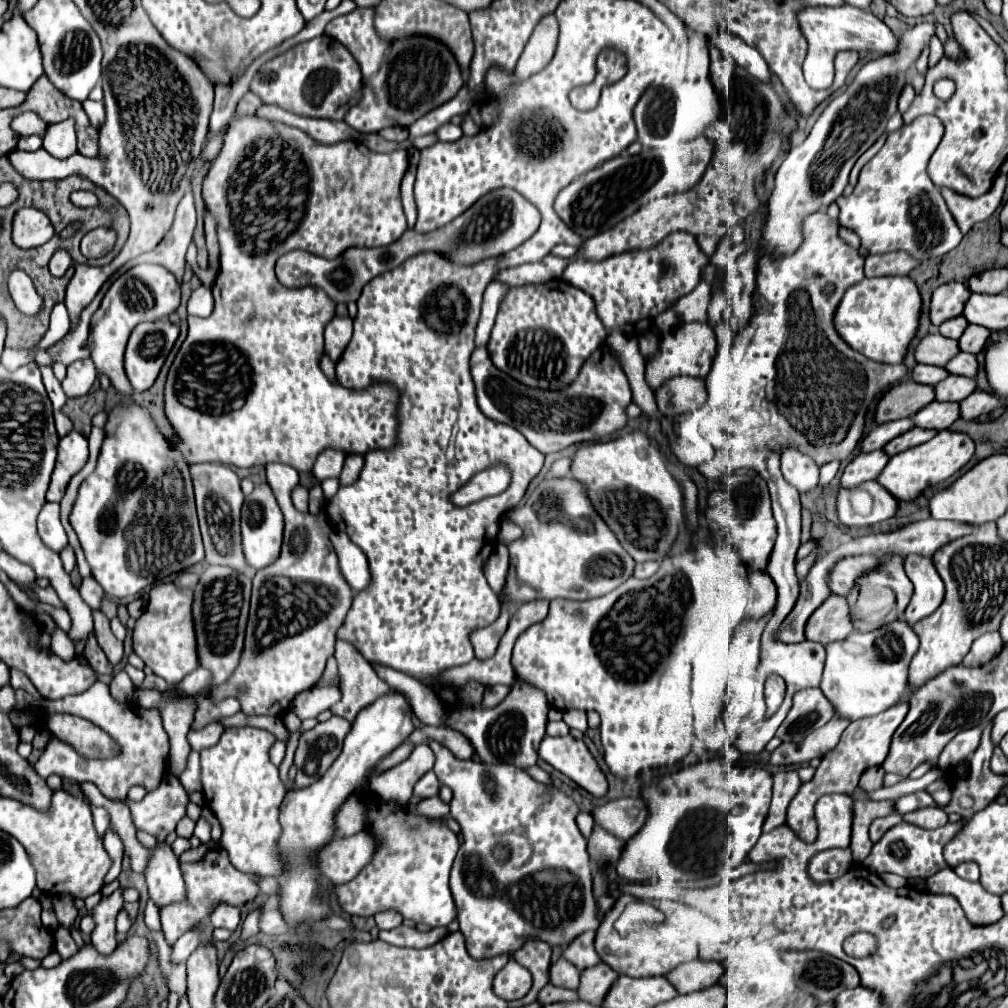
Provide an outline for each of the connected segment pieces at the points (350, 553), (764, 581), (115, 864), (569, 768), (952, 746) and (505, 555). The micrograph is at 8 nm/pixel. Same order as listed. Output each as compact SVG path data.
M344 534L344 550L336 550L340 558L340 570L346 578L346 582L354 588L354 592L360 592L370 586L370 568L364 552Z
M754 568L748 570L748 581L750 600L748 600L746 618L758 620L764 614L768 614L770 608L776 604L776 588L774 588L774 582L770 580L770 576L766 576L766 572L754 572Z
M108 830L106 836L104 836L104 848L106 848L108 856L112 858L112 866L110 866L110 870L108 870L106 878L104 878L104 886L106 886L112 880L116 880L118 874L120 874L120 868L122 868L122 840L114 832Z
M570 734L562 738L546 736L540 744L540 758L544 758L548 764L552 764L556 770L566 774L596 798L602 798L608 792L606 776L584 740L578 740Z
M970 728L970 730L958 732L958 736L954 736L954 740L950 740L950 744L946 744L946 748L942 750L938 758L938 766L942 770L948 770L960 760L970 758L980 744L980 734L982 734L982 728Z
M498 544L493 553L489 557L484 574L490 588L500 594L506 582L506 572L509 569L509 552L505 545Z

